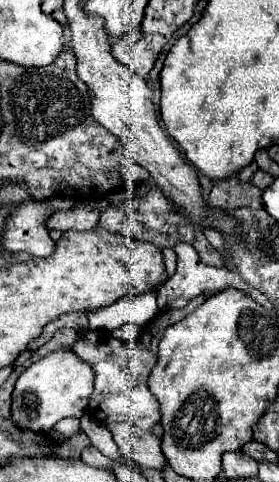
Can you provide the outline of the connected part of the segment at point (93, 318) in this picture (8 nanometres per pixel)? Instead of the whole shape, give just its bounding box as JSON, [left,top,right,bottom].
[88,291,158,331]

